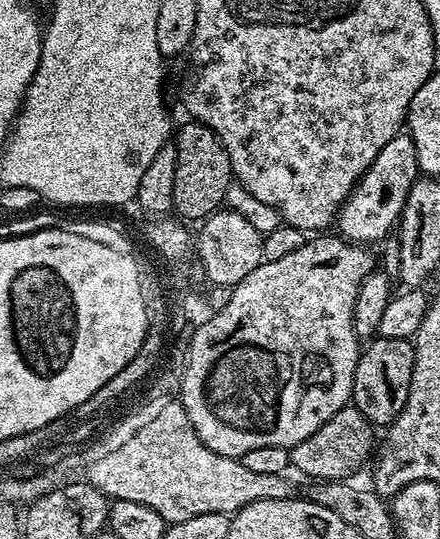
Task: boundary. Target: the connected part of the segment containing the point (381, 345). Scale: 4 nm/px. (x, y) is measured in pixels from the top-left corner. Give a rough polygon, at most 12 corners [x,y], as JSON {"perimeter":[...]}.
{"perimeter":[[373,338],[351,406],[387,428],[410,397],[416,348]]}

